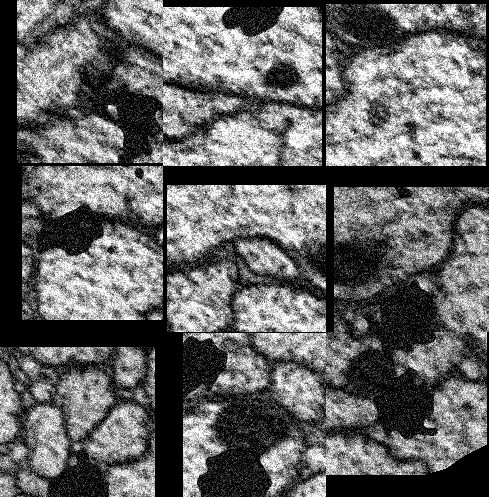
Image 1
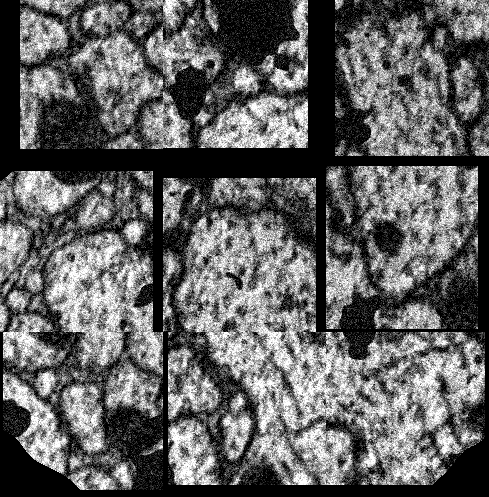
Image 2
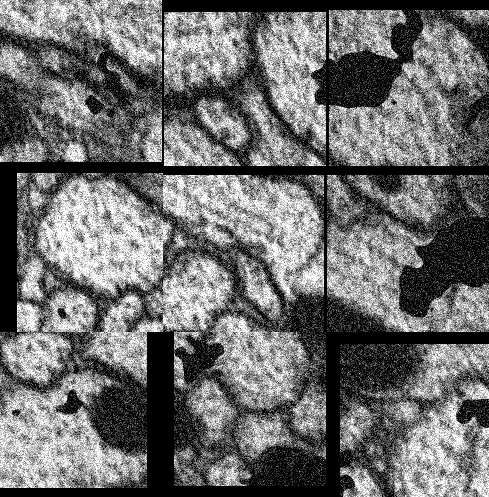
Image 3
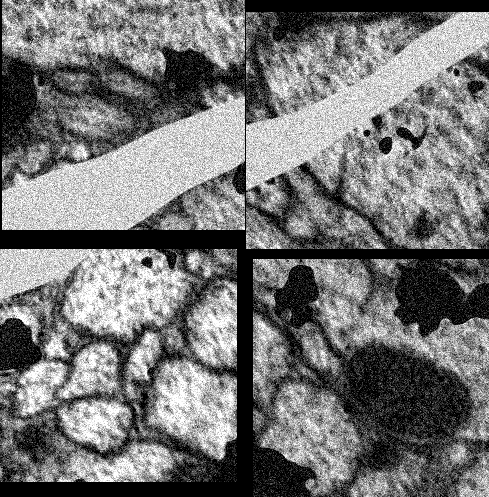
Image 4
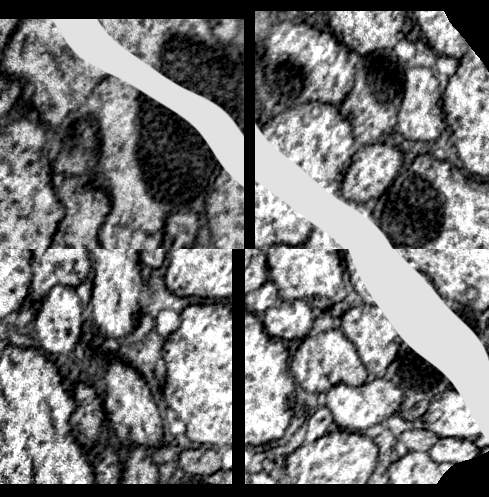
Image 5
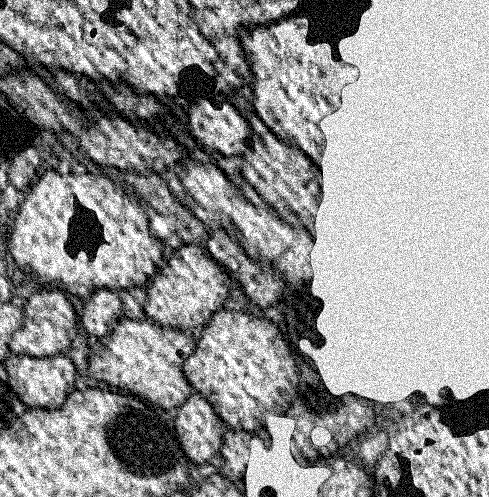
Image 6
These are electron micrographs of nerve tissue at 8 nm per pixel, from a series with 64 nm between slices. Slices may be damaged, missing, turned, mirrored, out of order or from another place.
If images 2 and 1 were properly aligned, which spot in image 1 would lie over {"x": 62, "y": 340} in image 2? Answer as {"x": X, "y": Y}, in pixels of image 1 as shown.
{"x": 286, "y": 427}

